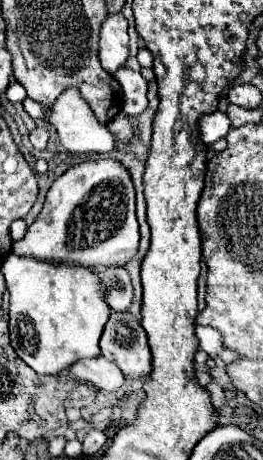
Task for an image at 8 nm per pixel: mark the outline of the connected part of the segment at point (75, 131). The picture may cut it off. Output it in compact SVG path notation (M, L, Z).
M68 89L64 91L52 107L42 107L38 101L34 99L24 99L24 109L32 119L40 119L50 123L52 127L58 131L60 143L66 151L70 153L108 153L114 149L114 139L110 135L110 131L106 129L106 125L98 123L98 119L92 115L90 105L82 99L82 95L78 93L78 89Z

